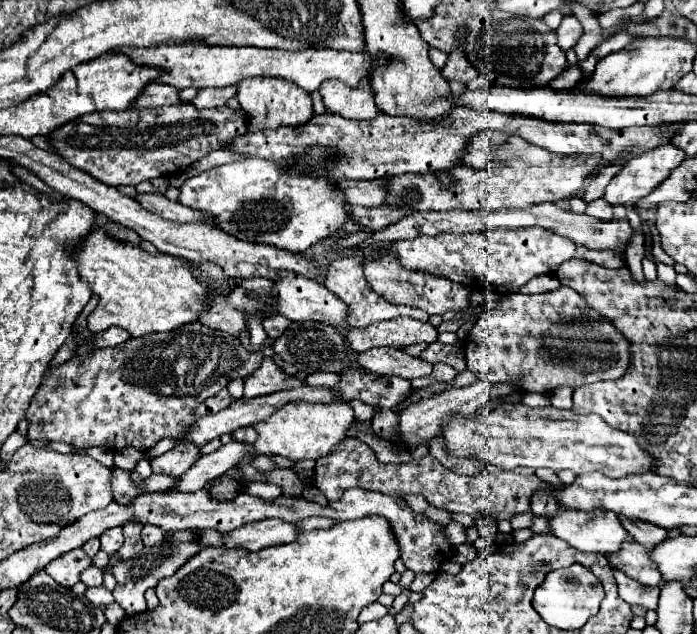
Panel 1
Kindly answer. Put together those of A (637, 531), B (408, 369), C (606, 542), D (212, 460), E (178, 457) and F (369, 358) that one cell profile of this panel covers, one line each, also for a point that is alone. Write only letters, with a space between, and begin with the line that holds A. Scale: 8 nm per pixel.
A
B F
C
D
E

